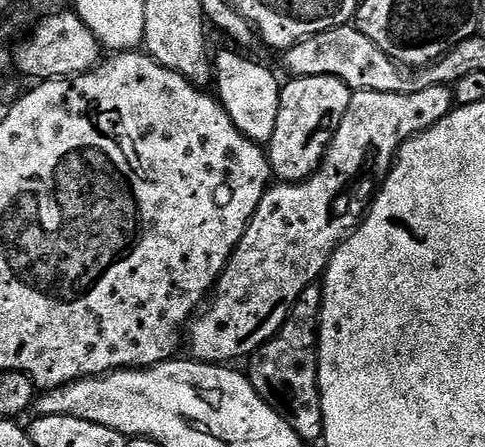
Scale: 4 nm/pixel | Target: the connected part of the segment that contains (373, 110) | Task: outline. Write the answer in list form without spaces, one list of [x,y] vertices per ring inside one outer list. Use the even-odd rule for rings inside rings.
[[[448,85],[428,87],[428,91],[416,91],[412,95],[357,90],[351,96],[348,111],[344,111],[344,119],[318,170],[305,181],[271,184],[260,199],[260,207],[256,207],[240,243],[215,283],[213,293],[188,326],[189,356],[207,363],[234,363],[237,357],[249,358],[261,345],[271,341],[276,331],[280,331],[284,319],[288,319],[290,308],[296,299],[300,299],[304,287],[321,278],[338,246],[362,224],[363,214],[376,196],[376,185],[370,181],[385,178],[402,144],[432,128],[453,108],[454,95]]]

